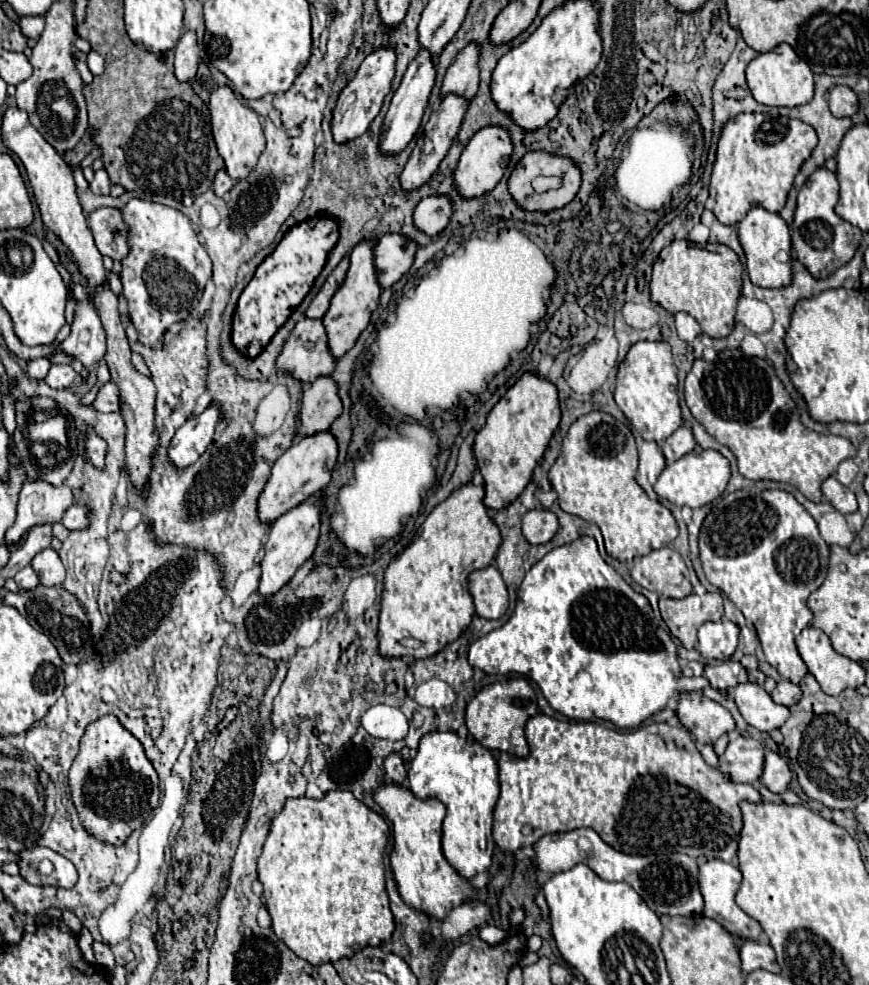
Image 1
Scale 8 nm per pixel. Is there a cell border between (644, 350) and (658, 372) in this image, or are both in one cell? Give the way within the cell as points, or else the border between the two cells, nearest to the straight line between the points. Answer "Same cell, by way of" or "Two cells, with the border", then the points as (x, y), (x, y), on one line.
Same cell, by way of (658, 362)

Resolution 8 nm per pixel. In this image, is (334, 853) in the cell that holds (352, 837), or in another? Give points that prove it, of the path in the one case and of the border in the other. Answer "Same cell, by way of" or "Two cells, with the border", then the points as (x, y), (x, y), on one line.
Same cell, by way of (343, 843)

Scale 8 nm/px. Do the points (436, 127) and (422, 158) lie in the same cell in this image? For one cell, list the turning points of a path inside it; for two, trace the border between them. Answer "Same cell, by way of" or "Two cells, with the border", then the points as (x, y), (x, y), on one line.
Same cell, by way of (436, 157)

